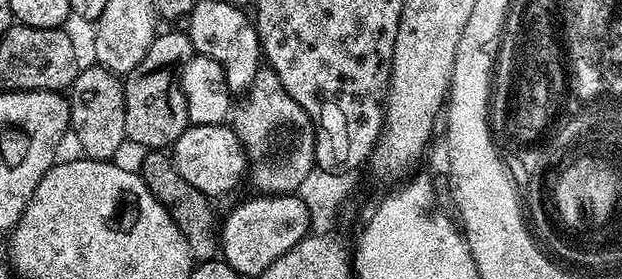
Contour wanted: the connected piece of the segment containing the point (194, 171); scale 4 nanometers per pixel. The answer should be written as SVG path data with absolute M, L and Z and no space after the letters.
M191 124L177 138L173 146L173 159L177 170L192 186L197 186L209 198L231 192L239 183L244 183L249 172L247 149L237 138L234 127L222 124Z

